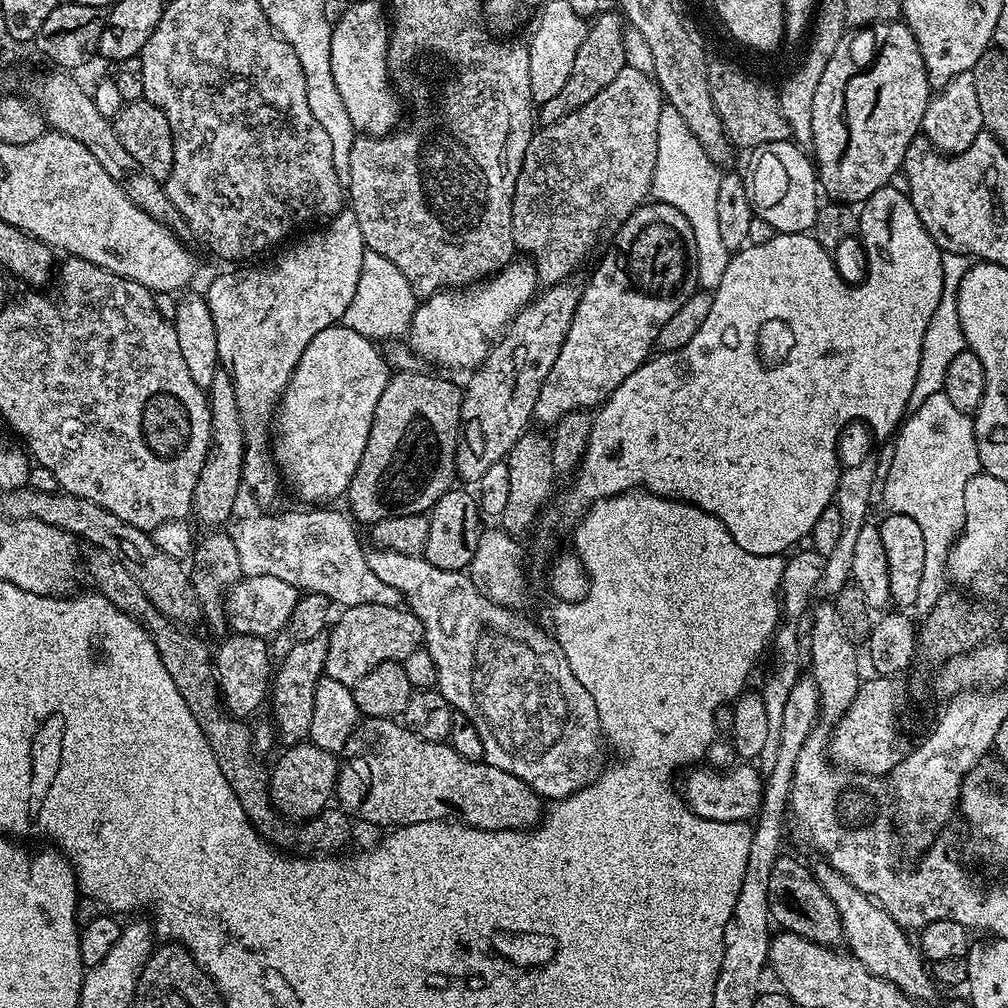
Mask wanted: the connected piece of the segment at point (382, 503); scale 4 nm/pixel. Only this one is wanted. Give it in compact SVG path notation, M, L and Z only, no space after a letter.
M397 371L389 375L386 390L374 406L374 418L370 426L370 438L366 438L366 450L362 450L362 462L350 482L346 501L356 511L355 519L365 526L382 522L386 518L398 518L406 514L427 514L453 487L456 474L456 446L460 434L460 407L464 401L461 385L444 376L431 376L428 372Z

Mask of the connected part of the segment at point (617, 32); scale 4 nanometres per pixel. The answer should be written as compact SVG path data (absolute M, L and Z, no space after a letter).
M604 10L595 17L594 23L589 27L582 46L578 46L578 54L574 54L574 66L570 70L570 78L566 86L562 86L562 90L558 90L558 94L554 94L550 102L539 105L538 120L541 125L547 126L558 122L566 118L566 114L578 110L578 106L586 106L586 102L590 102L594 94L610 86L610 82L614 82L614 78L618 78L618 74L629 63L630 58L626 54L624 45L625 17L619 11Z

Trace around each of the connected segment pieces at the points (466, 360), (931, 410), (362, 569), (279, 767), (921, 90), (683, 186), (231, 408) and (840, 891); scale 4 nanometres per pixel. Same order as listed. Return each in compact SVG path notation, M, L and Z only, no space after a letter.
M508 263L505 268L487 277L480 285L468 286L463 290L435 292L432 296L421 299L417 303L416 313L412 315L411 347L417 353L425 352L426 355L433 356L452 368L479 368L488 358L488 349L493 337L505 326L511 325L513 318L533 297L532 287L537 287L538 284L536 269L531 263L523 263Z
M943 391L930 395L926 401L922 402L917 408L911 409L910 415L900 424L898 431L894 436L893 458L886 466L885 474L882 476L882 484L884 480L884 489L879 489L878 496L884 499L885 509L888 512L897 512L898 514L906 514L906 518L914 518L914 522L918 522L918 527L922 529L922 538L926 538L926 567L922 570L922 582L918 586L918 598L914 598L912 608L917 617L923 618L930 614L930 610L940 601L941 596L945 595L946 588L946 569L948 567L948 551L952 549L952 545L956 543L956 537L960 535L960 529L964 527L964 495L966 494L966 482L970 482L970 478L976 476L981 471L980 459L978 458L978 446L976 445L976 435L972 429L973 417L969 413L958 410L958 406L954 406L950 402L950 398L946 398Z
M312 506L304 510L308 512L288 512L285 516L248 516L238 521L230 528L230 535L238 546L238 562L242 562L244 576L282 578L282 582L290 582L297 590L326 594L344 608L363 604L399 605L402 600L400 592L394 590L394 586L386 586L386 582L382 582L374 575L374 570L370 570L366 548L360 545L356 537L357 525L332 508L335 507Z
M301 742L283 749L284 753L270 768L272 805L281 817L292 822L307 822L329 807L336 790L336 778L342 767L337 753L322 750L322 746Z
M887 20L845 31L834 54L830 54L830 62L826 62L818 90L814 90L810 148L816 151L815 172L823 195L829 201L860 206L874 194L874 190L885 187L891 181L888 179L903 169L904 155L910 142L921 131L920 123L929 99L930 85L922 54L907 24Z
M665 114L658 118L658 146L652 175L651 195L659 203L674 206L690 222L696 243L696 282L701 289L714 290L726 274L730 253L718 230L718 186L722 175L717 161L709 156L682 117Z
M227 369L216 370L208 389L208 397L211 410L211 446L199 472L192 499L192 514L206 524L205 527L216 528L224 525L222 523L229 518L240 488L242 490L246 428L242 426L244 416L237 404L236 387Z
M821 866L815 869L815 873L816 881L822 886L822 890L826 890L826 894L830 894L830 902L834 902L834 910L838 912L844 931L843 943L848 944L847 951L858 962L862 962L866 970L870 970L870 974L890 982L912 1000L927 1002L932 996L934 981L913 941L912 944L908 941L909 933L900 928L894 918L890 918L881 904L858 891L841 872Z

